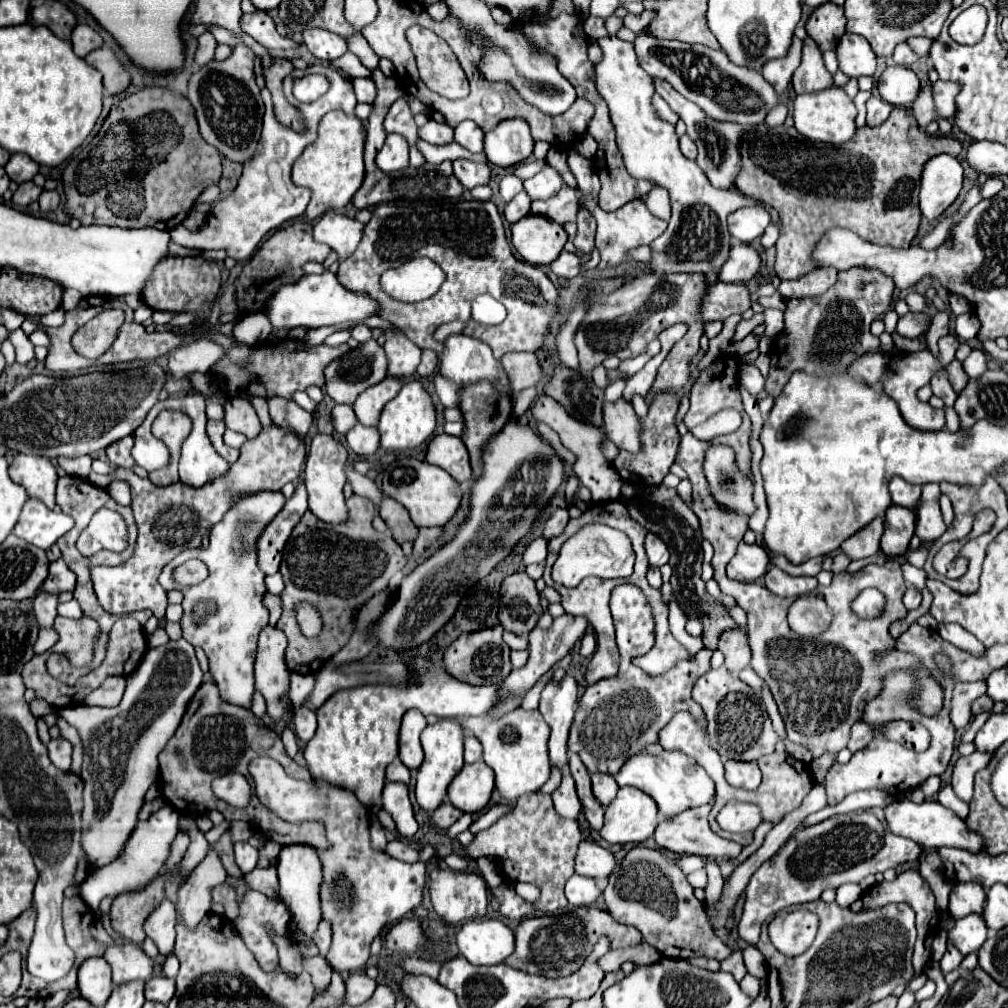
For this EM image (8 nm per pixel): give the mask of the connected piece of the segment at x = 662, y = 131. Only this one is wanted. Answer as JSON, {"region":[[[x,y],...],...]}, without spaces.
{"region":[[[608,35],[598,39],[602,59],[594,65],[594,83],[602,99],[610,107],[610,119],[616,129],[616,145],[622,153],[628,173],[636,179],[646,179],[656,187],[664,187],[670,193],[672,217],[668,229],[654,239],[648,247],[652,257],[646,273],[720,273],[730,253],[730,233],[726,217],[742,207],[762,205],[736,189],[716,189],[710,185],[696,161],[686,159],[680,153],[674,125],[662,121],[652,109],[654,81],[638,65],[632,43]]]}

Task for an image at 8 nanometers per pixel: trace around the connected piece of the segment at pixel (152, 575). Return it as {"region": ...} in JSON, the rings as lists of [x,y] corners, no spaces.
{"region":[[[270,425],[268,429],[262,429],[258,437],[248,439],[242,447],[240,447],[240,459],[230,467],[230,471],[224,477],[218,477],[214,483],[208,483],[200,489],[192,489],[186,487],[182,483],[174,483],[168,485],[164,489],[154,487],[148,479],[140,479],[134,471],[126,471],[126,469],[112,469],[112,473],[108,475],[98,475],[98,473],[90,473],[88,479],[94,485],[102,485],[104,481],[126,481],[130,485],[130,493],[132,493],[132,511],[134,511],[134,519],[138,525],[138,543],[136,543],[136,551],[134,555],[118,565],[118,567],[92,567],[92,581],[94,581],[94,591],[98,595],[100,605],[112,613],[112,615],[126,615],[126,613],[134,613],[140,609],[150,609],[156,617],[164,617],[166,611],[166,591],[162,589],[162,585],[158,583],[158,575],[162,571],[162,567],[166,563],[170,563],[178,553],[182,553],[186,549],[186,543],[200,543],[206,529],[212,527],[214,523],[218,523],[222,519],[222,515],[242,497],[248,493],[256,493],[256,491],[264,491],[264,489],[282,489],[286,483],[290,481],[298,481],[298,475],[302,471],[302,463],[306,457],[306,441],[298,439],[298,435],[294,435],[294,431],[284,431],[284,427],[278,425]]]}

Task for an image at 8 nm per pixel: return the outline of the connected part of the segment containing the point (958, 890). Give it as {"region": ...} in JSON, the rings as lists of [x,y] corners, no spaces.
{"region":[[[958,883],[950,893],[948,911],[954,919],[962,919],[970,913],[982,913],[986,901],[986,893],[978,883]]]}

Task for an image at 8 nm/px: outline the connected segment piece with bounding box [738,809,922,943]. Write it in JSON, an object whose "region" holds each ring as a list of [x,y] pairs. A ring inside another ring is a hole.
{"region":[[[882,809],[854,811],[846,815],[832,815],[830,819],[796,831],[792,839],[752,875],[746,887],[744,915],[738,923],[738,933],[746,943],[756,943],[760,937],[762,921],[788,905],[808,903],[820,899],[824,889],[836,889],[842,883],[858,883],[866,875],[876,875],[884,869],[894,869],[900,863],[918,859],[922,847],[912,839],[892,835],[886,831]]]}

